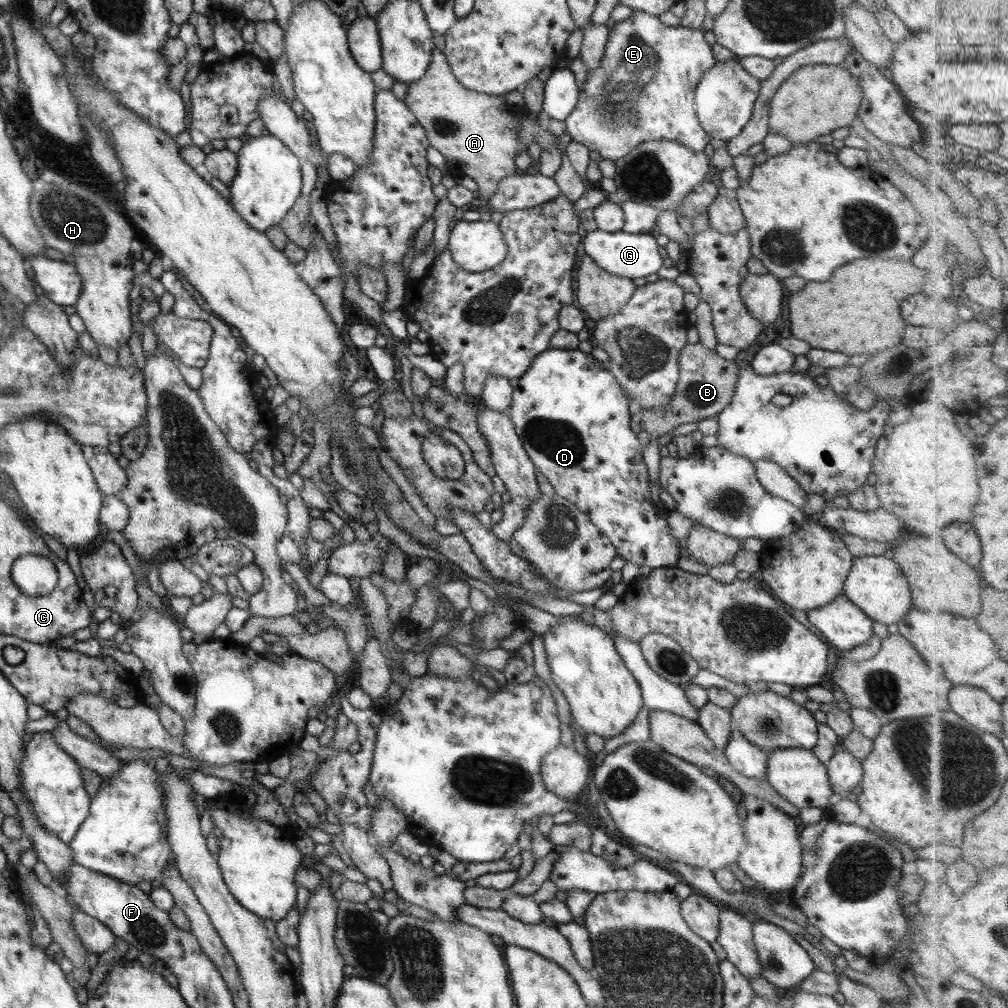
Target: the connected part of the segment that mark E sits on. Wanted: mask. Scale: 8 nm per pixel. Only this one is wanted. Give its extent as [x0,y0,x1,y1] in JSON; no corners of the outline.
[565,9,717,162]

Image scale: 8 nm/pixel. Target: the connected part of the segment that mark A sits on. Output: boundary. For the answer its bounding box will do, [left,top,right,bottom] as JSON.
[406,48,528,203]

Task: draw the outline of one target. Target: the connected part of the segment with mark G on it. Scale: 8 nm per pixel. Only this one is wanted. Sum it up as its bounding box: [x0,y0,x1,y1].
[584,229,663,279]

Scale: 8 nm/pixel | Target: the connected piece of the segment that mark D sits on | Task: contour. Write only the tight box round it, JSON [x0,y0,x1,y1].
[509,348,681,568]

